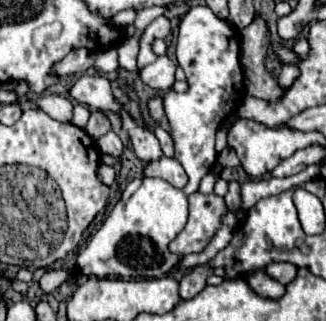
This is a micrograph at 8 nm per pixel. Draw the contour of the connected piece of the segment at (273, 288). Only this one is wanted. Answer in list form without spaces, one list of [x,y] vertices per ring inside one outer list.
[[[256,272],[248,276],[248,286],[262,298],[270,298],[270,300],[278,300],[284,296],[286,288],[282,284],[278,284],[276,280],[268,278],[264,272]]]

